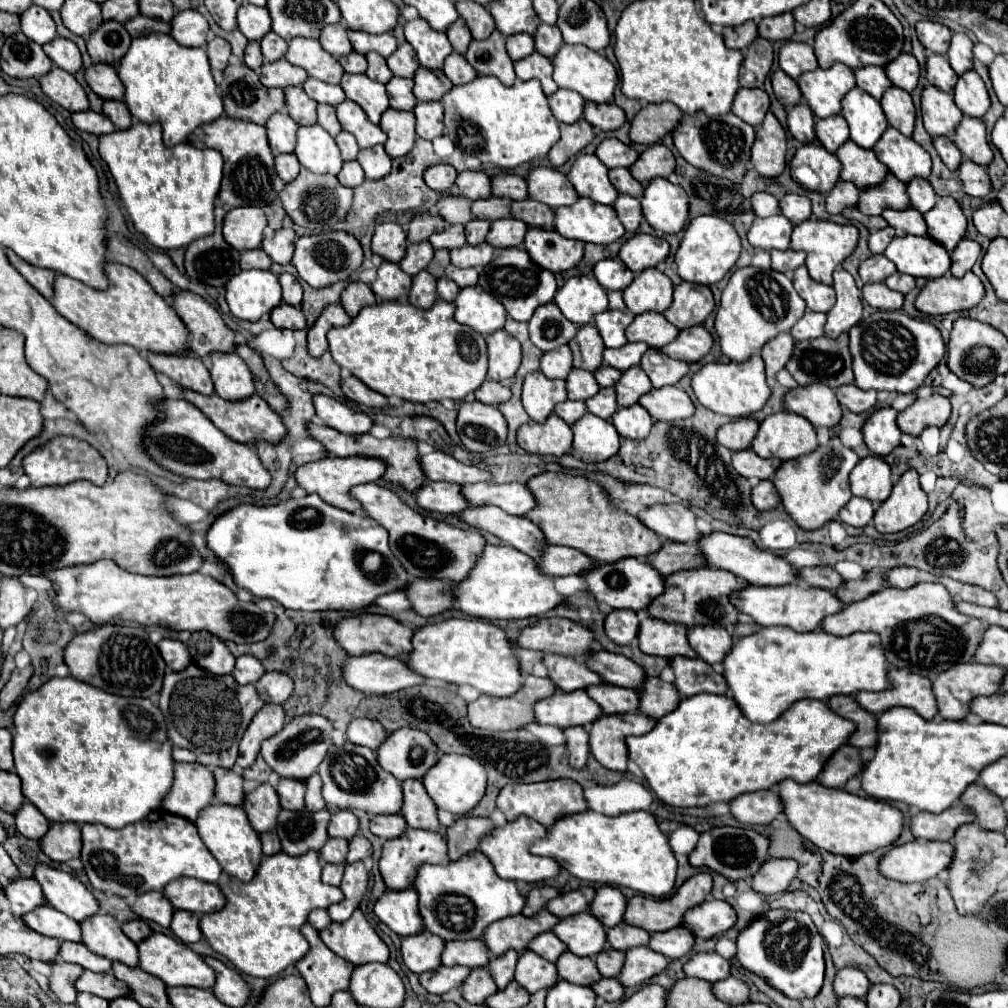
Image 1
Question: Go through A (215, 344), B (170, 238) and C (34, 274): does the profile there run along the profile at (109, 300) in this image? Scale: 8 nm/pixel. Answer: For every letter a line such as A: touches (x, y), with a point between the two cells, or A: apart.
A: touches (181, 321)
B: apart
C: touches (52, 286)

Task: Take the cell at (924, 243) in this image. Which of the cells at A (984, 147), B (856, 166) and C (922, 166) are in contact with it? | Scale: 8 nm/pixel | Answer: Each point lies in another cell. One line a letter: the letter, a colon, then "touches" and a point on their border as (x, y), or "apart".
A: apart
B: apart
C: apart

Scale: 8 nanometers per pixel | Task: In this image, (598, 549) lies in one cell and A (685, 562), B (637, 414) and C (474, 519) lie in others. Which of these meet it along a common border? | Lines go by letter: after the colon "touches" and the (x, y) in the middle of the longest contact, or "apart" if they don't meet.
A: touches (655, 551)
B: apart
C: touches (537, 527)

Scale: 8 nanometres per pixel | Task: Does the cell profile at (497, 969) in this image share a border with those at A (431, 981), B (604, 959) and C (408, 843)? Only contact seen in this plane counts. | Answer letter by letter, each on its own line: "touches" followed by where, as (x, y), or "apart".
A: apart
B: apart
C: apart

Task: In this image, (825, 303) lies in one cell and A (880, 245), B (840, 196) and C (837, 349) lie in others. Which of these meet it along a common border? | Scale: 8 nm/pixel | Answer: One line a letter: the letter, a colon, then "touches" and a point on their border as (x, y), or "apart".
A: apart
B: apart
C: apart

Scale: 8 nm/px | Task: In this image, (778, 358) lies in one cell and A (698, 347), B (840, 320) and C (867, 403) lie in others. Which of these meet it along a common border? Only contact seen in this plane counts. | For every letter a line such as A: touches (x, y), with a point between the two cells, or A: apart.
A: apart
B: apart
C: apart

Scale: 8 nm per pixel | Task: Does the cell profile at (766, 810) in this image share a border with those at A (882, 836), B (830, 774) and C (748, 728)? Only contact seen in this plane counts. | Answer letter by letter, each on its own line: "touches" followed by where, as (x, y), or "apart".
A: touches (779, 799)
B: apart
C: touches (750, 791)

